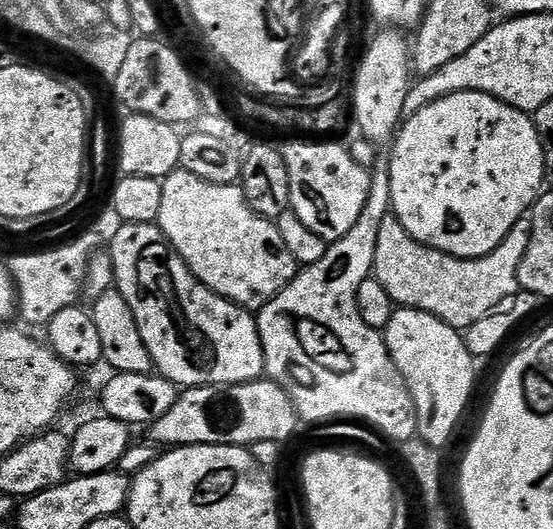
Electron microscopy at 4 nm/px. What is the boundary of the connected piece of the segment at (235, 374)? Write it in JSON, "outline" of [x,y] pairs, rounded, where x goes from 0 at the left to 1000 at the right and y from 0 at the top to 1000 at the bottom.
{"outline":[[[345,535],[344,595],[362,622],[369,622],[394,667],[394,686],[373,701],[373,728],[401,732],[421,724],[458,724],[477,709],[477,662],[463,614],[463,595],[450,582],[418,573],[383,552],[371,535]]]}

